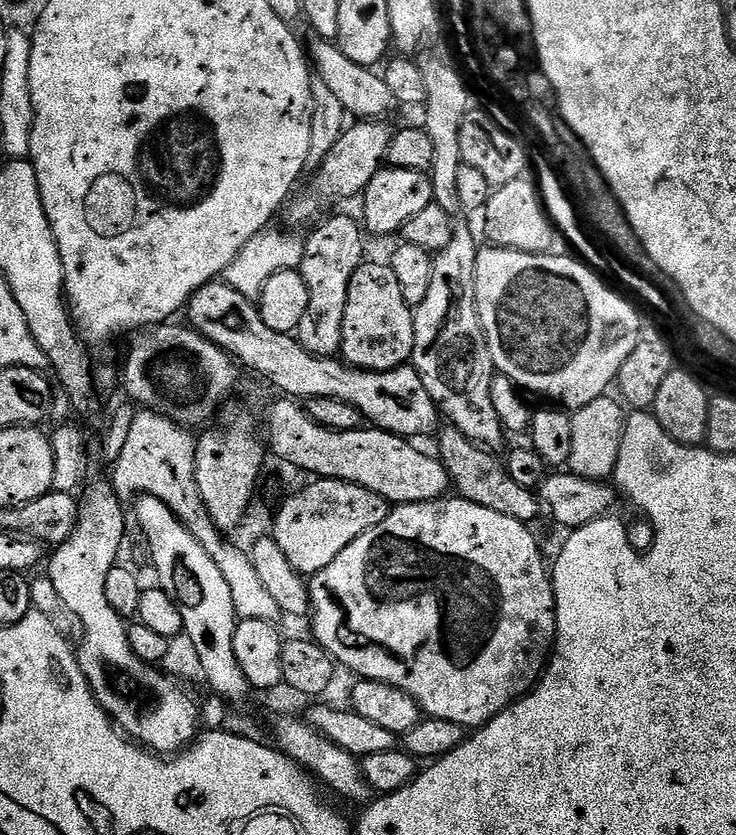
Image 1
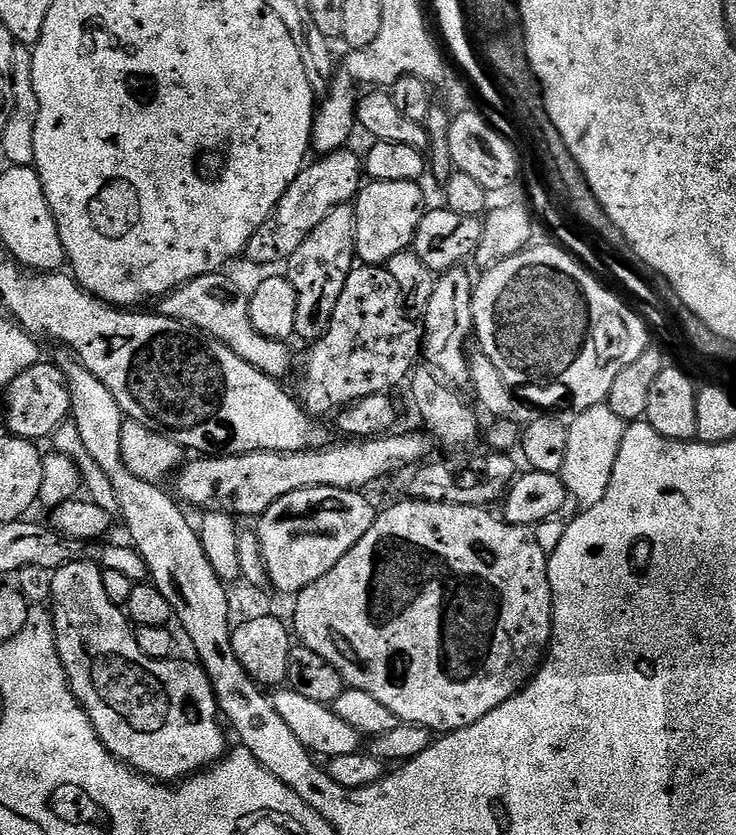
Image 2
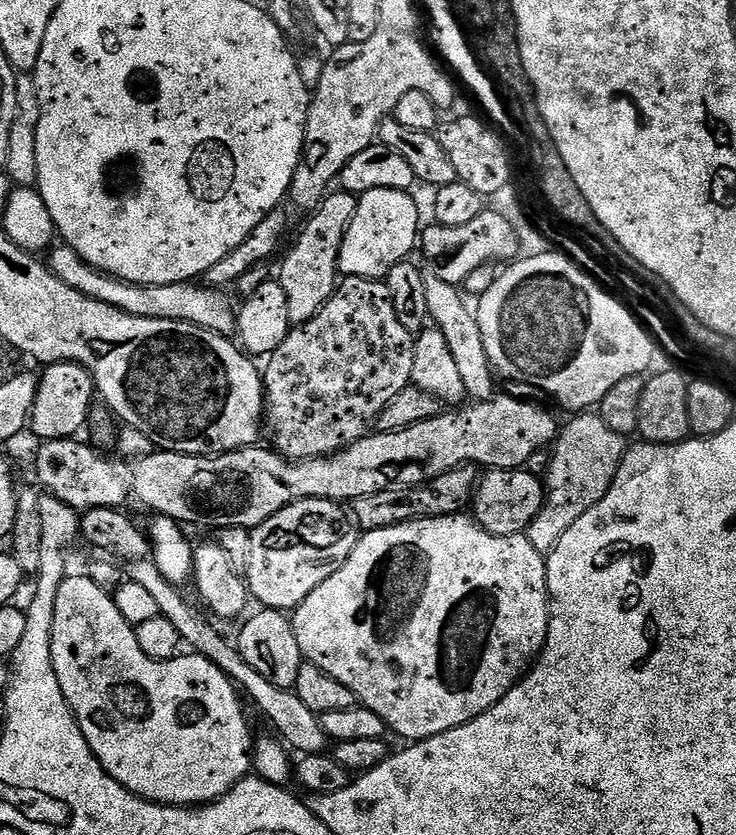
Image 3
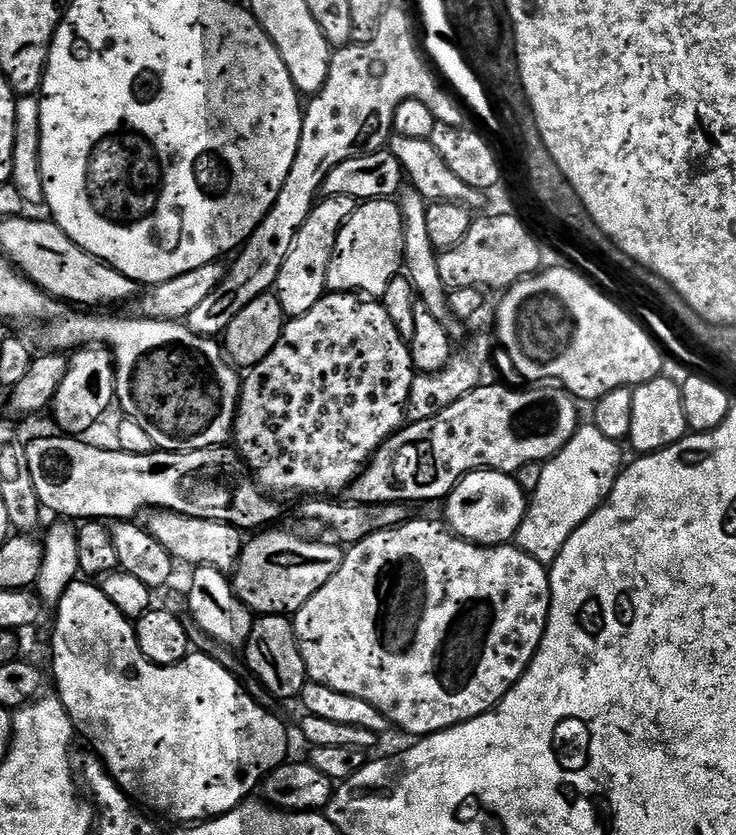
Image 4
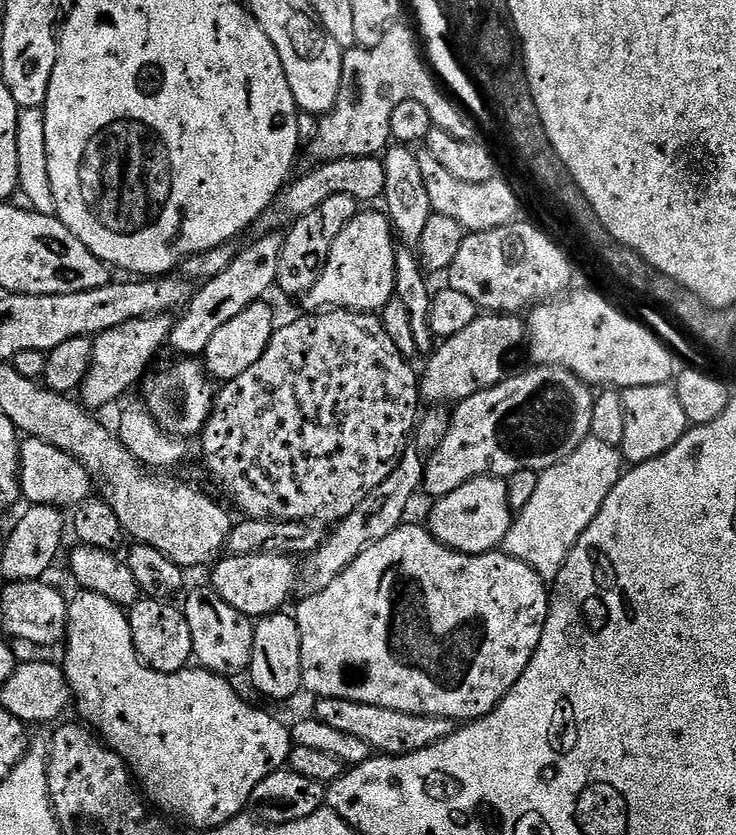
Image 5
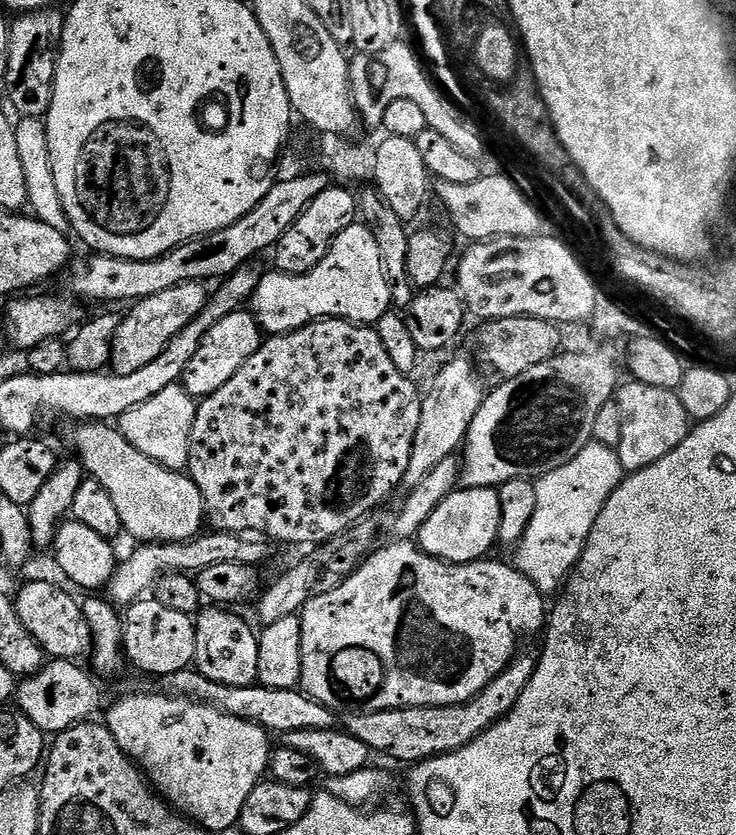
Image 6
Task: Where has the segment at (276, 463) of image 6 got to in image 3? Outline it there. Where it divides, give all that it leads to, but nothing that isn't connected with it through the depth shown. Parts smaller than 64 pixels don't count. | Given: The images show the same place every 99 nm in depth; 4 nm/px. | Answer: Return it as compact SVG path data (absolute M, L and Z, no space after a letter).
M349 276L339 281L338 287L332 296L320 307L320 313L312 320L304 324L295 325L289 331L288 337L267 357L262 368L262 379L264 381L264 403L266 405L266 428L272 431L271 443L275 451L286 457L287 460L313 460L319 456L332 456L335 452L350 447L358 442L363 436L369 435L370 429L375 425L376 419L380 417L380 411L396 397L402 394L412 384L414 374L414 346L416 336L402 322L398 322L398 314L394 314L394 302L390 298L390 290L384 280L367 280L357 276Z

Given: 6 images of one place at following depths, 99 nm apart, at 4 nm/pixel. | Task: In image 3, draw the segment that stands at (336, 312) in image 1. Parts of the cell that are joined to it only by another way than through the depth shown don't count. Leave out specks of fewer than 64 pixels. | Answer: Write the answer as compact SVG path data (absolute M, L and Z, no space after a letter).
M343 190L334 192L325 195L320 207L307 217L308 225L301 230L296 245L285 254L280 264L278 279L286 292L286 306L293 325L304 324L315 318L320 313L320 307L338 287L338 277L341 275L340 247L352 215L356 213L357 197Z

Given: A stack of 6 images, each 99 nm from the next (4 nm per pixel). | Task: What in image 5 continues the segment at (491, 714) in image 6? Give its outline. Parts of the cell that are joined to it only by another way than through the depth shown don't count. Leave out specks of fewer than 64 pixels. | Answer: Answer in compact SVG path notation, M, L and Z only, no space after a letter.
M319 697L315 701L315 719L326 722L341 734L350 734L366 742L373 753L385 756L405 756L418 750L426 750L442 742L450 733L456 731L458 724L454 720L443 720L437 716L415 716L398 710L386 710L382 706L370 706L366 702L350 702L346 698Z

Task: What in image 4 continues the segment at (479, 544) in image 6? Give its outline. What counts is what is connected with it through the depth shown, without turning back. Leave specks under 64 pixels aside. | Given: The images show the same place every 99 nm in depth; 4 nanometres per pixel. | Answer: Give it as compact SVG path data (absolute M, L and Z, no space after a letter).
M491 470L467 472L443 501L443 519L455 536L480 544L483 548L495 548L515 541L516 532L528 512L528 502L529 497L515 475Z

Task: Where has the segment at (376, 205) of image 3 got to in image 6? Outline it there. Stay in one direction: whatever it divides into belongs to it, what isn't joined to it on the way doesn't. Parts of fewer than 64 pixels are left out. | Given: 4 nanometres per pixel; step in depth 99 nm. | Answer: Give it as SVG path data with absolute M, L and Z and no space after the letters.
M363 222L346 226L346 230L342 230L342 234L334 238L326 258L322 258L322 262L318 262L314 270L297 276L279 270L272 270L269 276L268 273L261 275L260 284L250 301L256 321L268 336L293 332L312 324L315 320L352 320L355 324L374 326L392 307L390 286L386 282L386 270L382 266L382 250L378 250L378 241Z

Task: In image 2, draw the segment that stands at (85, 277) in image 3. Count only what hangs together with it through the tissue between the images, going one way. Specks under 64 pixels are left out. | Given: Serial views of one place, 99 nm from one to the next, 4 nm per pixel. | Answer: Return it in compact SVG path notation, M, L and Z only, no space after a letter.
M211 272L186 282L172 292L167 292L159 297L159 315L189 324L191 328L197 328L198 331L213 336L231 352L238 354L242 362L254 366L272 380L283 381L284 375L292 368L292 352L288 349L289 345L283 340L266 338L258 334L258 330L254 330L254 322L250 322L250 310L248 309L249 293L243 292L238 285L231 284L222 277L220 272Z

